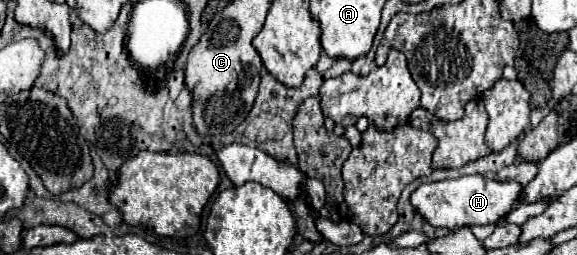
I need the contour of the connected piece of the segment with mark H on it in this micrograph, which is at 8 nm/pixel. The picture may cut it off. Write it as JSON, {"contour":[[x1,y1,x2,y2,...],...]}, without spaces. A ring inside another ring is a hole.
{"contour":[[461,176,457,180,441,180,441,182,427,182,421,184,411,194,411,206,423,220,435,228,461,228,473,224,493,224,501,220,519,200,521,186,517,182,497,182,491,178,475,176]]}

